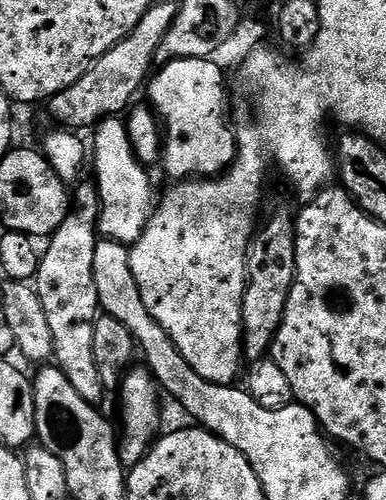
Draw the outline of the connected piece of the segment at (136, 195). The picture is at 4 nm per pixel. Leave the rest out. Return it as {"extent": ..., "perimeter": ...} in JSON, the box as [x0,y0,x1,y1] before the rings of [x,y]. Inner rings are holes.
{"extent":[93,117,157,247],"perimeter":[[[108,117],[106,121],[99,122],[94,133],[95,174],[93,177],[99,187],[97,229],[104,238],[119,241],[130,247],[137,239],[141,239],[152,213],[157,208],[157,197],[156,194],[151,194],[151,181],[147,178],[148,170],[135,155],[135,148],[131,146],[126,124],[119,117]]]}

